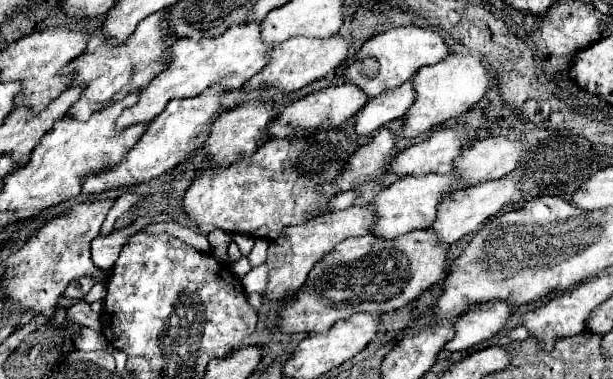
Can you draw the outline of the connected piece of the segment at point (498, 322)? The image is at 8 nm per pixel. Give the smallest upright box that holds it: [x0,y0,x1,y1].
[445,302,511,350]

